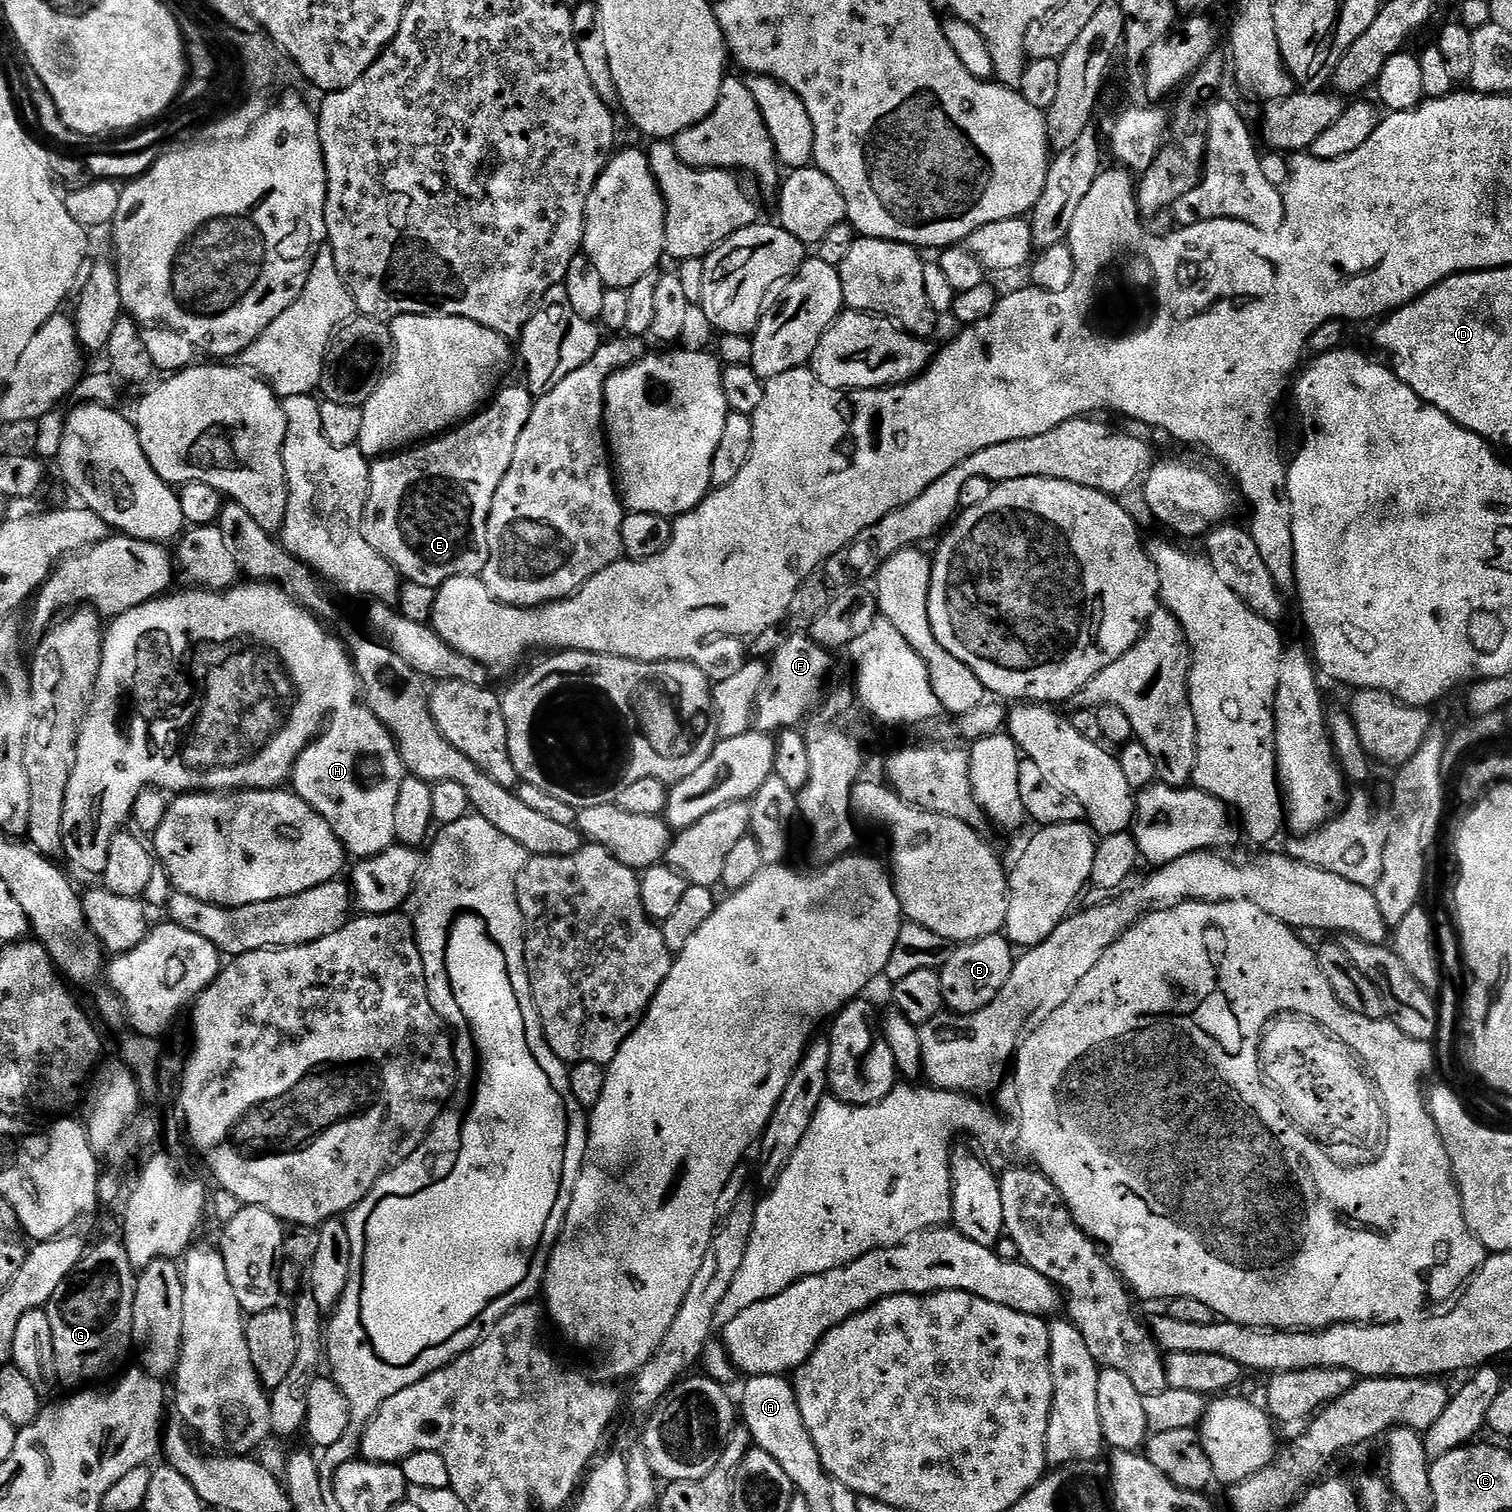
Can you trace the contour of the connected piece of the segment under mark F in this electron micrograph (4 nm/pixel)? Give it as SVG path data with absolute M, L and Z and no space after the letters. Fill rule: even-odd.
M789 635L785 639L771 657L768 677L760 687L760 693L756 695L755 731L776 734L781 730L792 730L799 725L796 724L799 720L807 721L813 715L812 707L821 703L825 695L824 683L827 682L828 671L832 668L832 660L828 656L831 656L829 649L807 635Z

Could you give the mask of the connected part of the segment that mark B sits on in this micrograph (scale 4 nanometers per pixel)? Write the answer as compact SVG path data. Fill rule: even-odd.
M1007 935L984 936L980 940L961 943L939 969L945 1005L954 1012L982 1010L1006 986L1014 963L1014 948Z

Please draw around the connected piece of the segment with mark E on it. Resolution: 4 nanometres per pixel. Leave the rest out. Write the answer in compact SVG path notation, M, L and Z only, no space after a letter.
M501 387L491 397L487 406L481 408L475 416L465 420L463 424L429 439L427 442L421 442L407 450L393 452L371 461L368 469L368 501L364 507L362 534L366 538L366 542L370 542L370 546L374 546L374 550L378 550L378 554L382 554L382 558L386 558L396 567L401 577L427 588L439 589L447 580L455 576L480 576L483 573L488 561L488 519L494 502L494 494L498 490L502 478L506 478L506 470L510 470L510 462L514 462L514 446L518 446L518 437L522 434L522 426L526 426L526 422L530 422L533 403L534 397L527 387Z

